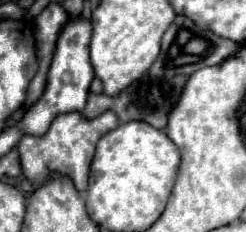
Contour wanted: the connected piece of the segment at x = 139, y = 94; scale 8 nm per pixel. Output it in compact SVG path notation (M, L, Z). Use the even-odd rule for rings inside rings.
M144 75L142 79L134 81L128 89L124 89L120 95L114 95L114 97L104 95L104 93L100 93L100 95L90 93L82 115L84 115L84 119L94 119L96 115L102 115L104 111L114 111L122 123L146 121L148 125L152 125L156 129L164 129L172 107L180 99L180 91L184 89L186 79L188 79L186 75L176 75L176 79L152 79L150 75Z

